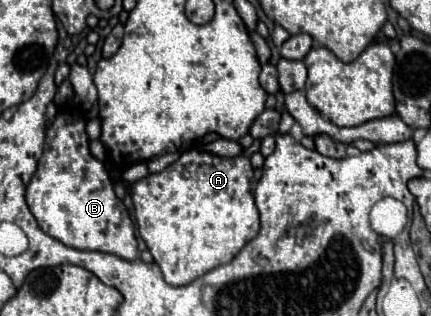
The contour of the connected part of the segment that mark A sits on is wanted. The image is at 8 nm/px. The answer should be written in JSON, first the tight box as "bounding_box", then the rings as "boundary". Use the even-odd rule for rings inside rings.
{"bounding_box":[130,148,260,286],"boundary":[[[192,148],[158,174],[130,184],[133,215],[164,280],[186,286],[220,264],[228,264],[260,230],[260,214],[250,190],[254,170],[248,156],[214,156]]]}

